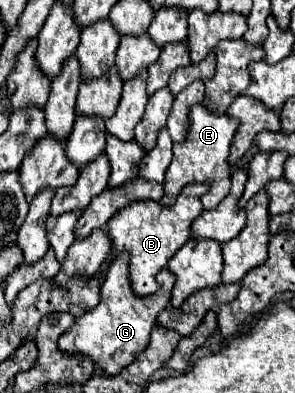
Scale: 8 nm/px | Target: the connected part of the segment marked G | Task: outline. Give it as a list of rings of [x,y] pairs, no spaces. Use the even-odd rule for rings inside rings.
[[[118,253],[114,261],[108,267],[106,279],[102,283],[100,303],[92,309],[88,309],[84,315],[76,317],[72,327],[60,337],[58,345],[64,353],[80,353],[84,357],[90,357],[98,369],[102,369],[106,375],[116,375],[116,371],[124,369],[128,363],[132,363],[134,355],[144,351],[150,341],[150,331],[156,325],[158,313],[168,307],[172,287],[174,287],[174,273],[168,269],[162,269],[158,273],[158,291],[146,297],[138,297],[132,291],[130,277],[128,277],[128,253]]]

